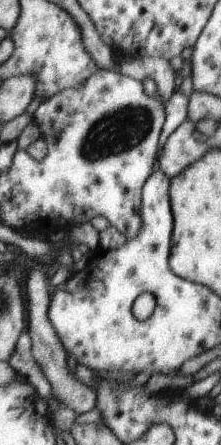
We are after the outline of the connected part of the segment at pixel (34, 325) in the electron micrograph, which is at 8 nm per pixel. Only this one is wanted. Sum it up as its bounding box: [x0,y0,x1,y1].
[27,270,98,415]

